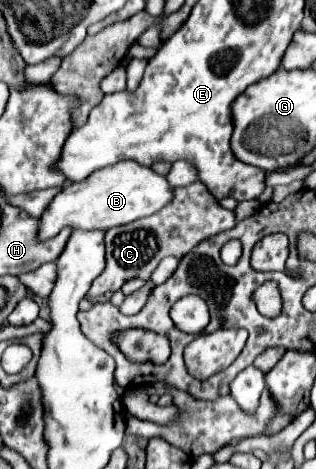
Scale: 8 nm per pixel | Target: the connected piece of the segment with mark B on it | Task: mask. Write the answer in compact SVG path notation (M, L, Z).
M124 160L120 164L94 172L86 180L72 182L72 184L68 182L64 190L52 200L48 210L42 214L40 238L42 240L52 238L64 226L88 228L88 230L90 228L108 230L114 226L122 226L158 212L160 208L172 202L172 196L174 196L174 188L166 180L166 176L156 174L150 166L136 164L134 160Z

